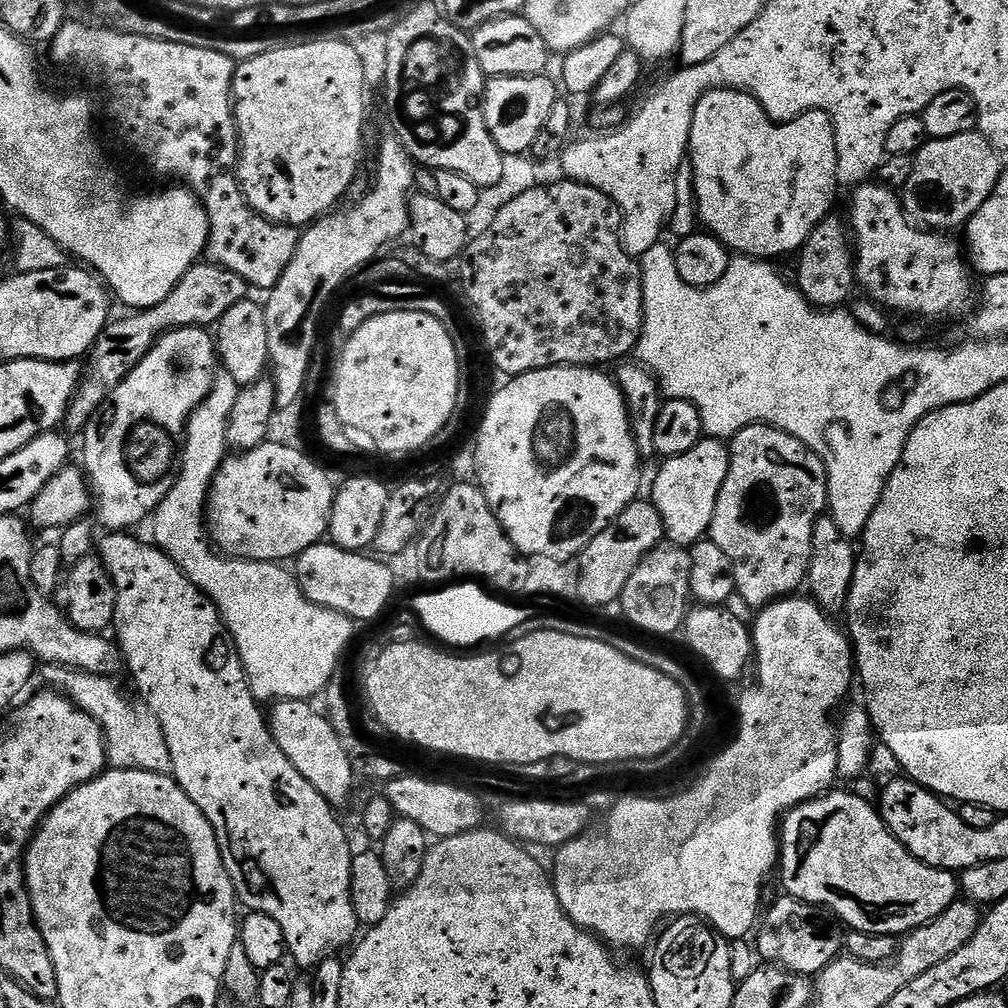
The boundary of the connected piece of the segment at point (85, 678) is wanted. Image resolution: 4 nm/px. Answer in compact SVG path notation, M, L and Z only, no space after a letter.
M41 663L38 668L39 679L44 679L49 689L64 693L84 712L102 726L104 741L108 749L106 756L112 768L122 770L142 770L143 772L172 772L170 746L162 734L160 724L155 718L143 724L136 708L124 697L124 692L110 676L96 676L93 672L82 672L78 668L67 668L65 664Z

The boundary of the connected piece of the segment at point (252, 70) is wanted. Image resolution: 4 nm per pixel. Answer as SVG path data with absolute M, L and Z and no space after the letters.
M308 40L305 44L288 44L270 49L258 58L237 63L232 99L236 110L236 127L240 130L240 159L236 165L236 175L240 177L240 189L244 196L267 220L275 224L307 226L331 213L336 204L348 192L348 187L356 180L356 171L360 168L360 155L364 152L364 60L352 44L344 40Z

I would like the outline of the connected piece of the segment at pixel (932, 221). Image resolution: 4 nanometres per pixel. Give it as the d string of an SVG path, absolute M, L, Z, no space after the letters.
M979 131L966 134L954 134L954 138L942 138L941 140L929 139L922 146L922 150L915 155L914 170L910 173L910 179L902 190L902 203L905 212L917 225L928 230L952 230L967 225L968 219L975 214L990 198L994 186L1000 180L1002 165L996 156L996 151L990 146L990 142Z

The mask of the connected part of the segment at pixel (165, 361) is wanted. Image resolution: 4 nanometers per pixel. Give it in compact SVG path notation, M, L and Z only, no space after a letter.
M176 328L173 332L165 332L163 336L159 336L156 339L155 346L149 350L146 358L142 358L142 362L138 362L138 366L134 366L134 370L130 372L128 377L108 395L108 401L106 401L103 408L84 427L82 433L82 439L84 439L84 464L82 463L82 468L90 481L91 487L94 489L94 516L96 512L96 520L104 527L104 530L108 532L123 532L135 529L132 527L135 524L142 523L144 519L145 523L155 513L156 507L164 501L166 494L170 494L170 490L176 485L176 479L180 473L180 454L184 451L184 438L188 420L191 418L193 410L210 394L217 375L218 355L216 352L216 341L213 333L208 328Z

